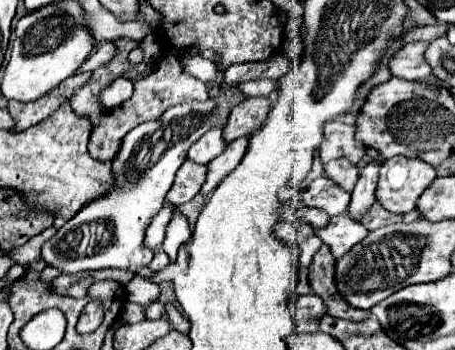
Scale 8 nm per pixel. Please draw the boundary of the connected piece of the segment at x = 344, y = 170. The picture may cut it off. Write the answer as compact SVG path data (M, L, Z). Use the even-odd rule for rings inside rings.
M337 159L325 165L325 175L331 179L335 185L339 185L343 191L351 193L357 181L357 167L351 165L347 159Z

